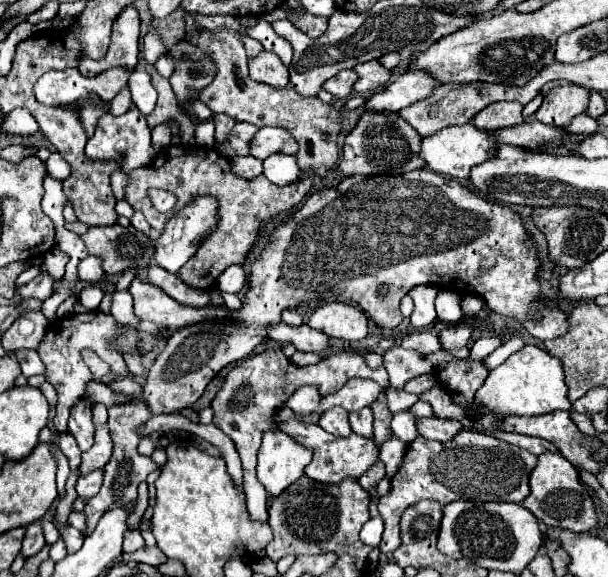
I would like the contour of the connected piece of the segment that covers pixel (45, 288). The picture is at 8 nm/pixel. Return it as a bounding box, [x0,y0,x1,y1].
[17,272,53,300]

